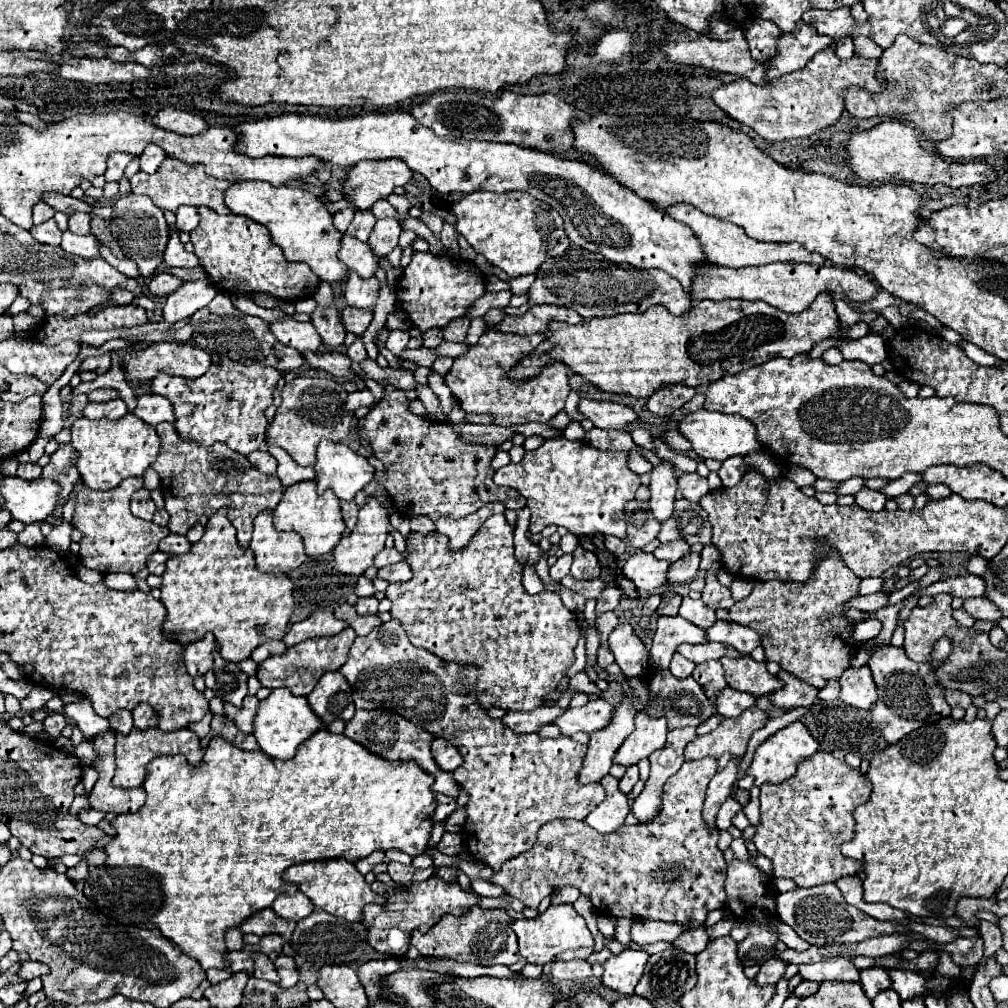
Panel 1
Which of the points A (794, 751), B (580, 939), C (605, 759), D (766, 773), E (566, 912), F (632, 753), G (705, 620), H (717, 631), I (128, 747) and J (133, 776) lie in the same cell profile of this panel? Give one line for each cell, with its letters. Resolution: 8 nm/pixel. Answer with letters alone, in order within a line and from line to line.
A D
B E
C
F
G
H
I J

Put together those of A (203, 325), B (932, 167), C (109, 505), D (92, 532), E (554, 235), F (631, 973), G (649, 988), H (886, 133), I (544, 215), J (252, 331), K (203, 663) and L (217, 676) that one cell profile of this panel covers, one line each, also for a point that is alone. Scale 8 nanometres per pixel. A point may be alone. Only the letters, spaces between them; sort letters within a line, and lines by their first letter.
A J
B H
C D
E I
F
G
K
L

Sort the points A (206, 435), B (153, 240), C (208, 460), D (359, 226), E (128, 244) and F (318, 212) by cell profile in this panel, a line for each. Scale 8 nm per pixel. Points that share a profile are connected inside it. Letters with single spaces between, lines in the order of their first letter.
A
B E
C
D
F

